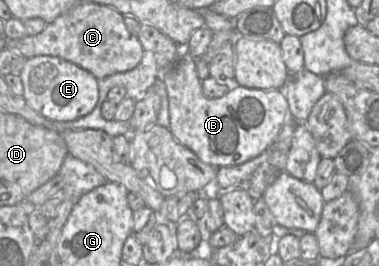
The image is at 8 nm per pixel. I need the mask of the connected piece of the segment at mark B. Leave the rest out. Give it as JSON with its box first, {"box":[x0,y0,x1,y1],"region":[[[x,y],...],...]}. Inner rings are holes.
{"box":[163,52,289,168],"region":[[[189,52],[181,54],[180,59],[173,66],[173,68],[163,77],[163,81],[166,84],[168,100],[169,100],[169,116],[170,116],[170,127],[174,138],[182,145],[194,152],[197,157],[206,164],[210,164],[215,168],[234,166],[243,164],[258,155],[260,155],[265,149],[267,149],[277,138],[281,128],[289,118],[289,105],[284,96],[283,92],[279,89],[254,89],[243,86],[231,87],[231,90],[220,98],[207,98],[202,91],[201,80],[198,77],[196,70],[196,58],[194,58]]]}

